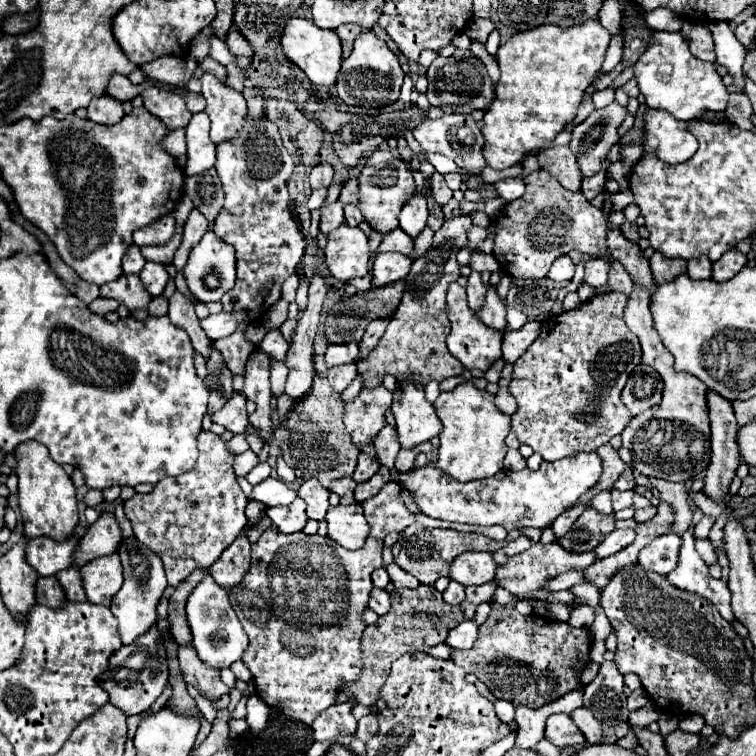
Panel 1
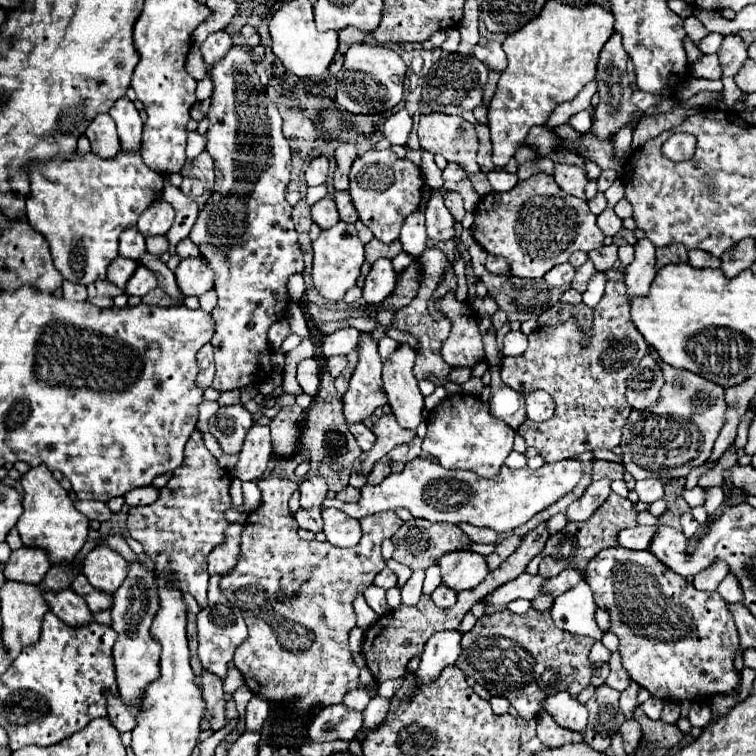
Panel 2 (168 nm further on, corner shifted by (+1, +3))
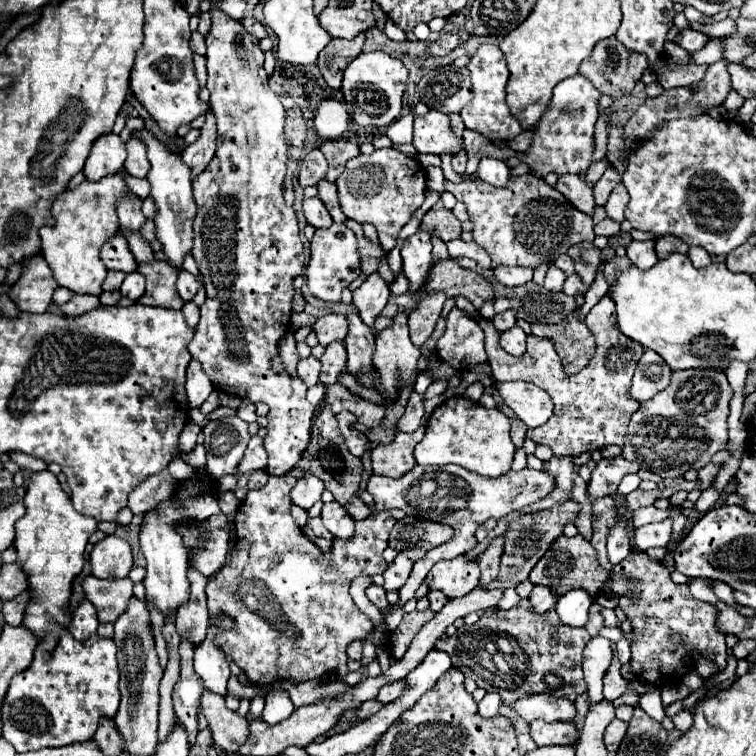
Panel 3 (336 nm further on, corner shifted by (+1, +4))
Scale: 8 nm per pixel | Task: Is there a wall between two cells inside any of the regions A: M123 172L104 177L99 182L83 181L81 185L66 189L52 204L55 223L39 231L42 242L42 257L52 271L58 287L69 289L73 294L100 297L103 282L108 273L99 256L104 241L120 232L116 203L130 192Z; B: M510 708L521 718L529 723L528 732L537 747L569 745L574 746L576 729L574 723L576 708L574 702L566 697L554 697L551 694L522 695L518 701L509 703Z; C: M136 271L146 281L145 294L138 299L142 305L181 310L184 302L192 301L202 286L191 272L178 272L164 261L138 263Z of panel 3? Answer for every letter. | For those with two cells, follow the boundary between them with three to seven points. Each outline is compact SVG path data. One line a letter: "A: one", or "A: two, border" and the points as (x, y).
A: one
B: two, border (571, 722), (569, 720), (547, 721), (537, 718), (529, 724)
C: two, border (178, 272), (175, 287), (178, 296), (183, 302)

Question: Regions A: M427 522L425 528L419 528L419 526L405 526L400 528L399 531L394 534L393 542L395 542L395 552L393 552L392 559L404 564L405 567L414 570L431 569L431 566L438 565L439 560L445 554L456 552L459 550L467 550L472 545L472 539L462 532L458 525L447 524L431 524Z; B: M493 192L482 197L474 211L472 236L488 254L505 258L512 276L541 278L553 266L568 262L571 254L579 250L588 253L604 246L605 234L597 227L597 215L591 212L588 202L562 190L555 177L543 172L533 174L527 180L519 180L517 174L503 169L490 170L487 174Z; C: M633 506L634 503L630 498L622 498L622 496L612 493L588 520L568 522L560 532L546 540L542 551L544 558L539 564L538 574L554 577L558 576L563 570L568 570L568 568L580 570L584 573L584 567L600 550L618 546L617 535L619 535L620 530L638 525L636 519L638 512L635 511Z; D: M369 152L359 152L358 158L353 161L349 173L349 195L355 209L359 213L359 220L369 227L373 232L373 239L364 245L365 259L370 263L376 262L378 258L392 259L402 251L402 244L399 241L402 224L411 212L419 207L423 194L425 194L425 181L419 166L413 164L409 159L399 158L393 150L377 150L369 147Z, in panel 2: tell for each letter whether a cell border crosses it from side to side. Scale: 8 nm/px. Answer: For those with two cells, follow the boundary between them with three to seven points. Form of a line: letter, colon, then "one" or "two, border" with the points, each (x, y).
A: one
B: two, border (519, 180), (508, 191), (493, 192)
C: one
D: two, border (373, 237), (384, 242), (398, 239)

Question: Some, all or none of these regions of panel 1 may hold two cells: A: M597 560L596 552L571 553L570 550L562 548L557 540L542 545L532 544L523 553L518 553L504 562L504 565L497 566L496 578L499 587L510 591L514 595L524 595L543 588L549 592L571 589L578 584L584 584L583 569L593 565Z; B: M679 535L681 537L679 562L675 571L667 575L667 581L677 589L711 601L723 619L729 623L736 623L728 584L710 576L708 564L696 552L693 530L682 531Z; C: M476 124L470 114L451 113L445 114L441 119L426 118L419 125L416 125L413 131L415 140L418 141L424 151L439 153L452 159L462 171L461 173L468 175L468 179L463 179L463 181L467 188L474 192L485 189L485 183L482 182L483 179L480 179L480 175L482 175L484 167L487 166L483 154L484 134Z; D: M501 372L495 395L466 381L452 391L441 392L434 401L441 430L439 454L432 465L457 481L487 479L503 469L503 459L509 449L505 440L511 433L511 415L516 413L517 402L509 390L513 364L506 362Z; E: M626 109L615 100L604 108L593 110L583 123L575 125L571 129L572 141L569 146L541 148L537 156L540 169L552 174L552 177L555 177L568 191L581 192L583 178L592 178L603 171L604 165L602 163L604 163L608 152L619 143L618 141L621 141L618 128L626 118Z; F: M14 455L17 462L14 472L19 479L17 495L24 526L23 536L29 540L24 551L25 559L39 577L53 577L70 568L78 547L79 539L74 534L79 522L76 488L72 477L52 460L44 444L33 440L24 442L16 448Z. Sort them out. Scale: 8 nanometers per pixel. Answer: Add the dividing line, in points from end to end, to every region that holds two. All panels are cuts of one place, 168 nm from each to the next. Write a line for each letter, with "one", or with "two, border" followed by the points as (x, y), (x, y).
A: two, border (582, 571), (575, 569), (560, 572), (543, 587)
B: one
C: one
D: two, border (495, 395), (495, 406), (510, 416)
E: two, border (569, 146), (577, 162), (583, 177)
F: two, border (74, 536), (62, 541), (57, 541), (48, 536), (37, 536), (28, 539)

